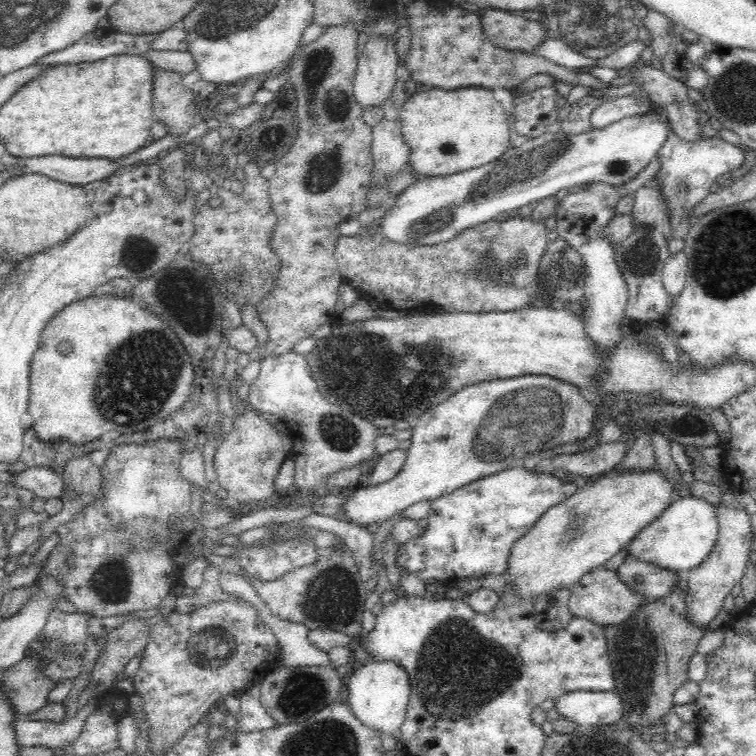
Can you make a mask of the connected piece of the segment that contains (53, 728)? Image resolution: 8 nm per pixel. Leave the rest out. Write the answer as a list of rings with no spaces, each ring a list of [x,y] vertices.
[[[85,713],[64,722],[47,722],[39,718],[30,720],[14,716],[15,736],[19,748],[44,746],[60,752],[65,745],[72,743],[83,730]]]

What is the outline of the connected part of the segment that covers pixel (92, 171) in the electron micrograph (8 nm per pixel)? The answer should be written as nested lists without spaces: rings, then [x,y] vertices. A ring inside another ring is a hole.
[[[53,154],[23,158],[23,163],[24,173],[38,172],[52,180],[82,187],[119,171],[114,159],[109,158],[70,158]]]

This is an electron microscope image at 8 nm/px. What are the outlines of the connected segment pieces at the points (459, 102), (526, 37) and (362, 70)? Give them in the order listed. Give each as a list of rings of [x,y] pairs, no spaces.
[[[466,87],[456,90],[429,89],[426,92],[409,92],[399,109],[400,128],[410,147],[409,164],[416,172],[426,176],[444,176],[475,169],[501,158],[508,150],[509,118],[501,103],[494,99],[492,89]]]
[[[480,8],[478,14],[482,32],[495,46],[530,53],[546,38],[540,21],[528,20],[521,14],[500,9]]]
[[[380,37],[368,38],[362,58],[357,62],[352,93],[356,103],[367,109],[382,107],[391,98],[398,68],[398,48],[395,42]]]

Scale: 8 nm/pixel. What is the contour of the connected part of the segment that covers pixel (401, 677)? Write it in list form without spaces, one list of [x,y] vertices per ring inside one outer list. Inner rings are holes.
[[[370,661],[364,663],[349,678],[344,687],[344,699],[356,719],[381,738],[381,735],[394,737],[396,744],[401,743],[401,728],[404,724],[410,679],[398,661]]]

